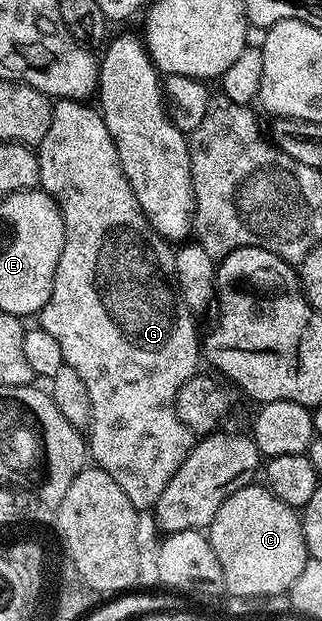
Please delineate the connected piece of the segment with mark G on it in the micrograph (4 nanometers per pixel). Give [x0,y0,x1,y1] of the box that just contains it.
[36,99,200,509]

